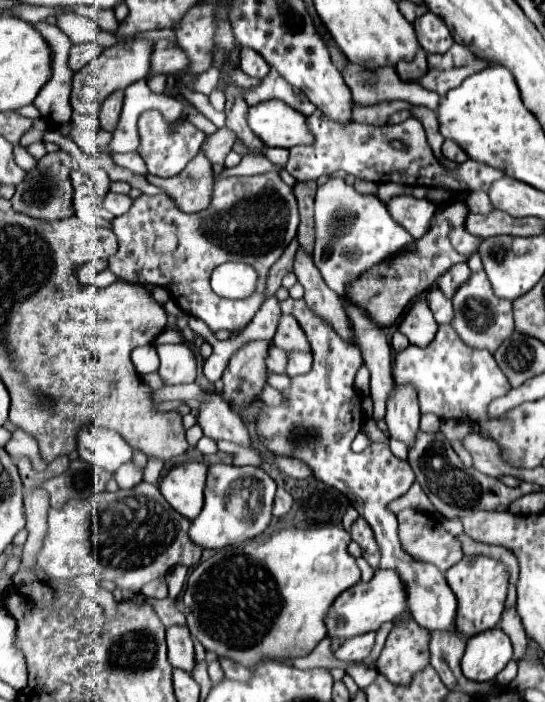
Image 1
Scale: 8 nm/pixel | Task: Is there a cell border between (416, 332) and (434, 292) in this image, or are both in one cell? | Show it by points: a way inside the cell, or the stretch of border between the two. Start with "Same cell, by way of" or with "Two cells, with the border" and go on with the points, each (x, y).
Two cells, with the border (424, 295), (426, 301), (428, 302), (428, 305), (430, 306), (430, 309), (432, 310), (434, 319), (436, 320), (436, 323), (439, 325)

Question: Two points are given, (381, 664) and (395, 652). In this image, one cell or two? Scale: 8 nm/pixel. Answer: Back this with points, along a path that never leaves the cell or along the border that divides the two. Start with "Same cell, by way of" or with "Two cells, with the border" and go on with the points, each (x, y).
Same cell, by way of (383, 661)

